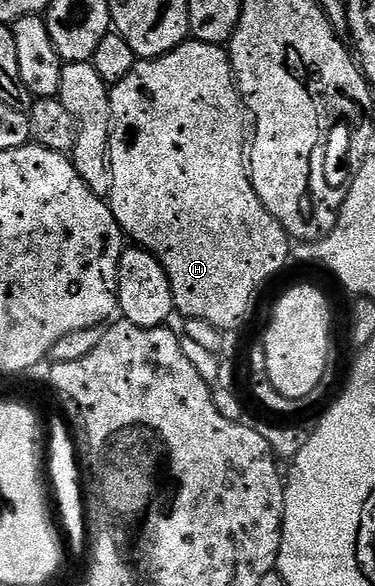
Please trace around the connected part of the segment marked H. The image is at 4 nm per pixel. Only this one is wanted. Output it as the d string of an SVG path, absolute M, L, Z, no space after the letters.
M189 38L164 56L157 56L154 60L137 59L130 74L122 78L122 82L111 85L110 99L112 102L112 129L108 135L108 165L112 171L110 207L114 218L120 223L120 229L133 245L145 248L154 258L158 258L158 262L168 275L172 291L172 307L179 315L181 312L181 317L210 322L210 326L221 330L238 327L247 318L256 291L271 276L276 276L283 270L288 256L290 260L290 237L284 227L272 217L270 210L262 206L252 185L250 168L246 163L246 132L244 136L246 109L244 101L240 99L236 77L232 74L232 61L229 53L221 45L207 44L201 40Z

